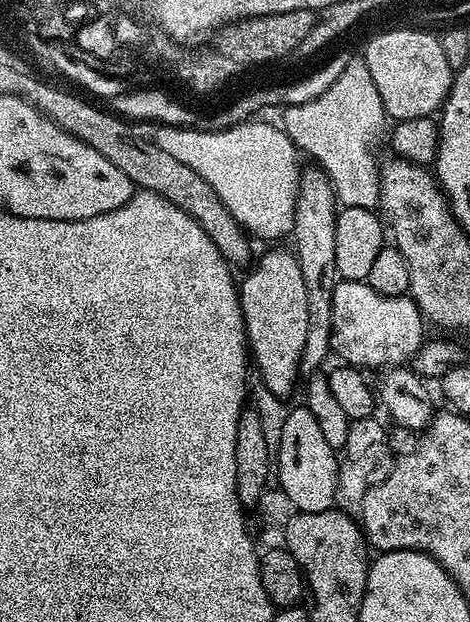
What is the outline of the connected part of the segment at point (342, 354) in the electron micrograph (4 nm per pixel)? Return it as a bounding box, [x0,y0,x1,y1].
[329,279,427,369]

